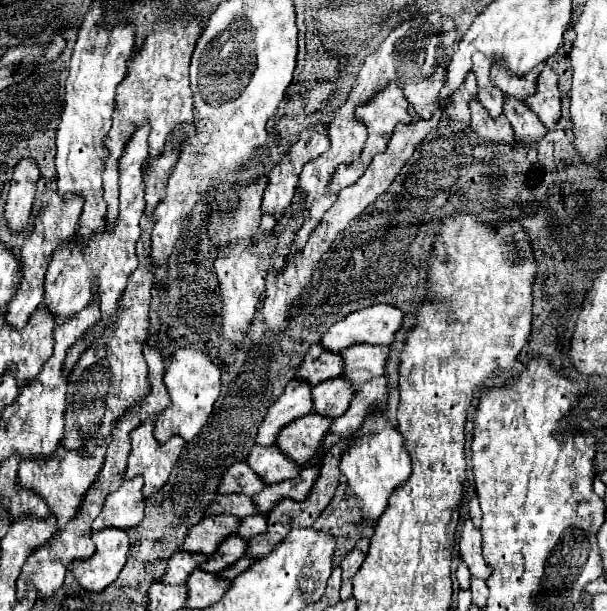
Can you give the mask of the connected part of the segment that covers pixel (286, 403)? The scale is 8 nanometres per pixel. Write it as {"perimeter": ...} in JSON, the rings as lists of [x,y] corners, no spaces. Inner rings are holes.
{"perimeter":[[[292,379],[286,385],[282,397],[278,397],[278,401],[268,409],[262,425],[258,427],[256,443],[264,445],[264,447],[274,445],[276,435],[280,433],[280,429],[284,425],[288,425],[294,419],[300,419],[300,417],[308,415],[312,411],[310,391],[312,391],[312,387],[308,383]]]}

